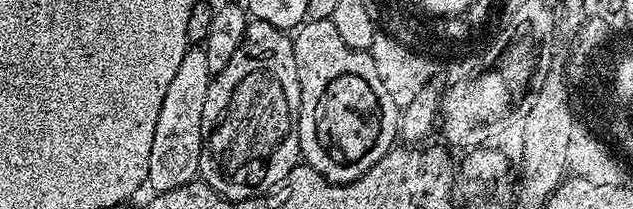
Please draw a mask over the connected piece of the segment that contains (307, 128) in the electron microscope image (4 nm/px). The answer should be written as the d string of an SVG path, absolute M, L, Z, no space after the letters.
M313 18L303 22L294 31L293 41L297 56L297 76L301 80L298 128L302 161L328 182L357 180L396 145L395 108L380 82L373 56L366 50L349 48L349 44L341 40L330 18Z

